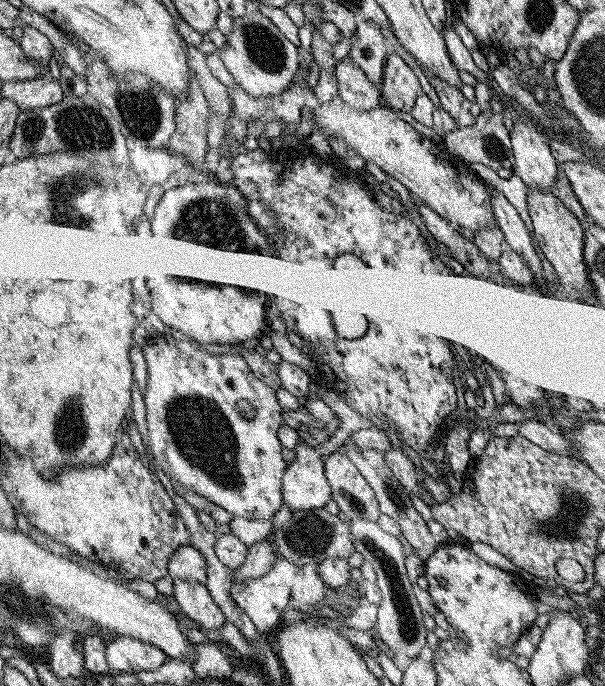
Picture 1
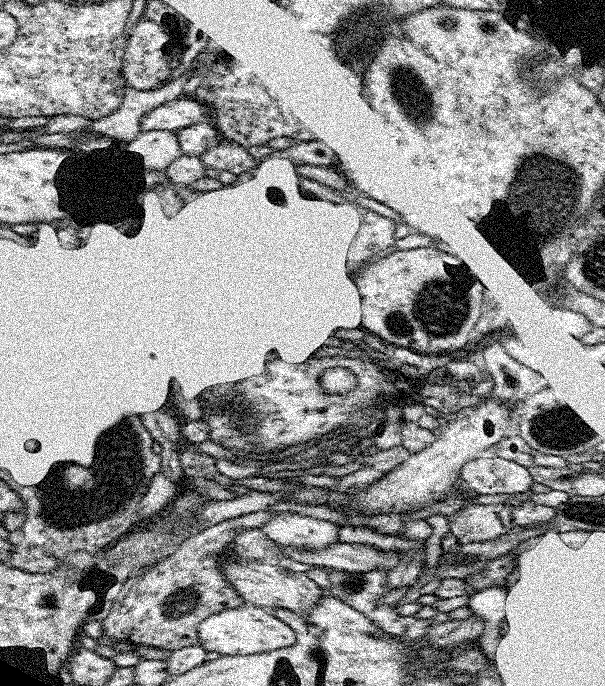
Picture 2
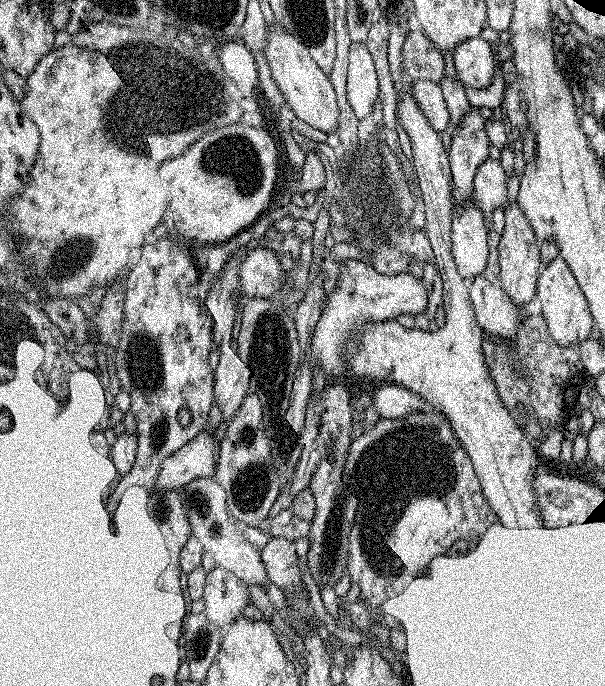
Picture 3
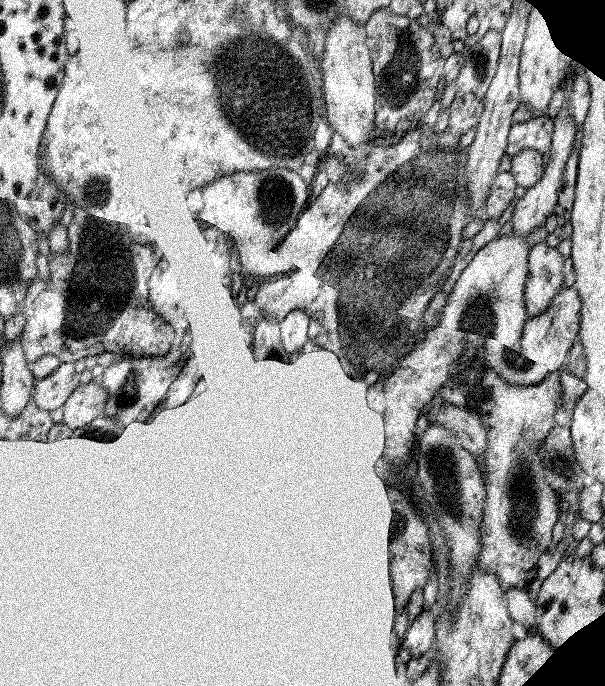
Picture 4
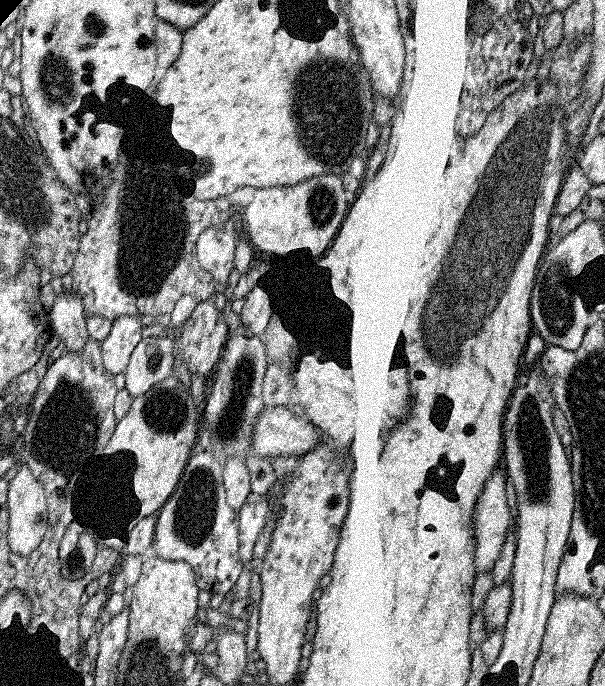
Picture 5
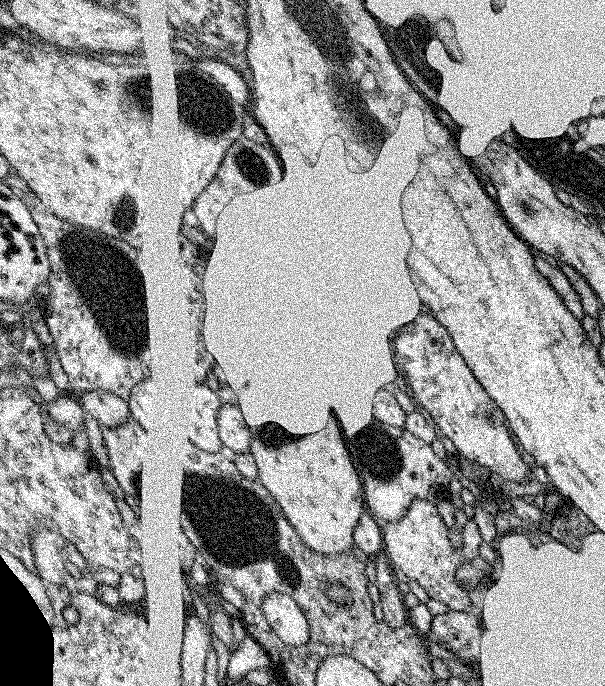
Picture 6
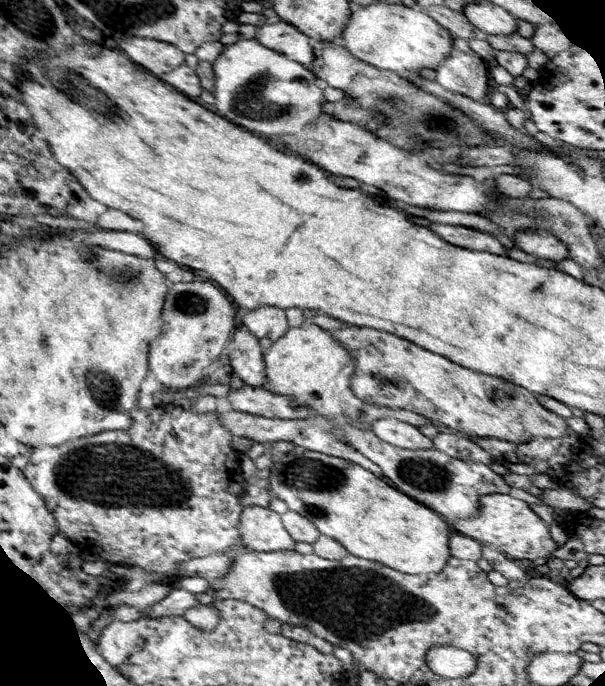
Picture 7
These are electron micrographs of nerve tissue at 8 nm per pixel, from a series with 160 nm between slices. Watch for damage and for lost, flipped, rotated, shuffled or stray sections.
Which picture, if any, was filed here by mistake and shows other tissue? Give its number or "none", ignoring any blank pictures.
none

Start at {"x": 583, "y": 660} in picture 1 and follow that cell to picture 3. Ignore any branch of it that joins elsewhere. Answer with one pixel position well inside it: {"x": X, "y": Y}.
{"x": 406, "y": 493}

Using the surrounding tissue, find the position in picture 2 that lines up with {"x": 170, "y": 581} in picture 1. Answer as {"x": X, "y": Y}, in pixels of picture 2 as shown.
{"x": 182, "y": 103}

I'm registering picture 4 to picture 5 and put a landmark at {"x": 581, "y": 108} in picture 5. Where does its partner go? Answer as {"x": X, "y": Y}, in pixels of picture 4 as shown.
{"x": 496, "y": 123}

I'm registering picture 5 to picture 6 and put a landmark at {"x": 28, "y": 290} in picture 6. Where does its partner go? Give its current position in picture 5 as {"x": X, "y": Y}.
{"x": 78, "y": 152}

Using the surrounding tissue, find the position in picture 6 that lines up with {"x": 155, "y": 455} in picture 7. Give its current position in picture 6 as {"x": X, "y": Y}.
{"x": 138, "y": 272}

